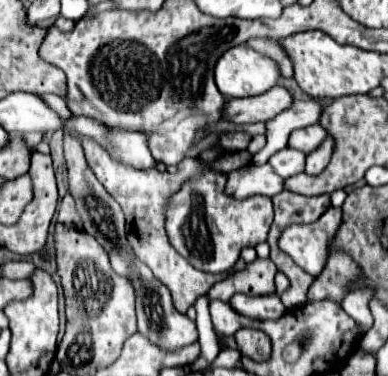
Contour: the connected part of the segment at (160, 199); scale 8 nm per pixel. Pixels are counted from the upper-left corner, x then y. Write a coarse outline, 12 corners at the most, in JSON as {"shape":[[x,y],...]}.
{"shape":[[88,137],[88,165],[126,215],[134,255],[186,313],[218,275],[194,269],[168,241],[164,205],[196,167],[176,173],[114,165]]}

